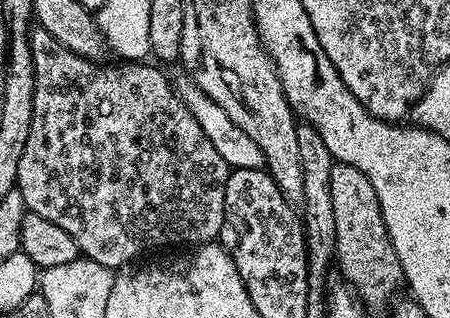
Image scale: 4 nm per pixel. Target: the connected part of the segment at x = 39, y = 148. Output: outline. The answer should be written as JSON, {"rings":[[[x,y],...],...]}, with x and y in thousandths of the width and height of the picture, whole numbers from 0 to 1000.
{"rings":[[[87,85],[73,88],[62,110],[67,135],[67,160],[76,186],[76,355],[71,384],[67,387],[67,437],[58,437],[58,475],[49,475],[49,513],[40,513],[40,563],[36,566],[36,591],[49,601],[49,626],[53,629],[56,660],[64,670],[82,670],[93,676],[93,689],[111,689],[111,701],[122,701],[129,714],[138,714],[138,726],[147,726],[156,739],[164,739],[164,764],[173,764],[180,799],[209,827],[227,827],[240,846],[258,852],[282,821],[300,814],[309,796],[329,796],[336,783],[356,783],[362,770],[427,770],[418,777],[442,777],[456,764],[471,764],[489,742],[489,717],[493,714],[493,689],[498,686],[498,629],[502,626],[502,563],[509,550],[509,525],[502,500],[493,500],[493,487],[484,487],[484,475],[476,465],[476,450],[467,450],[467,437],[458,437],[458,412],[449,412],[449,399],[440,399],[440,374],[431,374],[431,362],[422,362],[422,349],[413,336],[413,324],[404,324],[404,311],[391,296],[384,258],[364,236],[362,223],[344,201],[331,198],[267,198],[260,217],[229,217],[229,201],[193,192],[187,179],[164,173],[164,160],[156,160],[147,148],[138,148],[138,135],[129,135],[129,123],[120,123],[120,110],[111,110],[102,94]]]}

